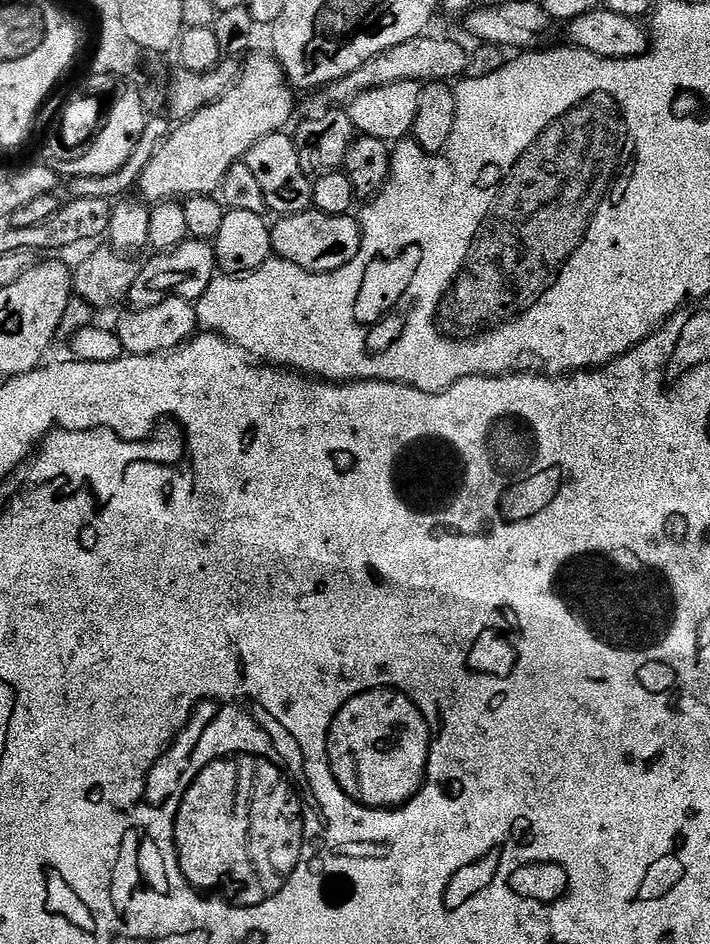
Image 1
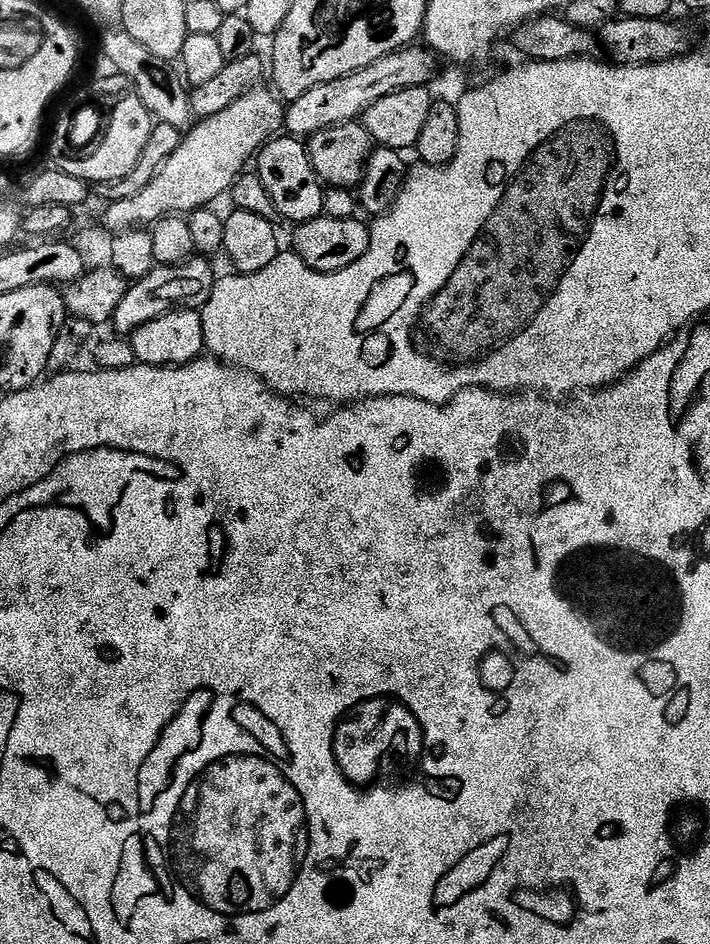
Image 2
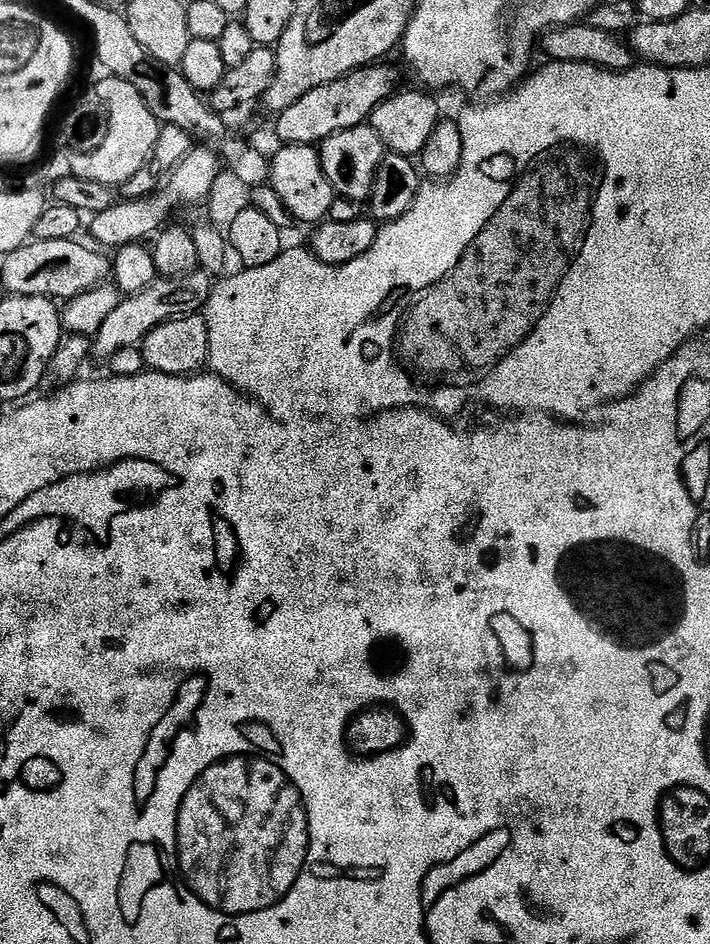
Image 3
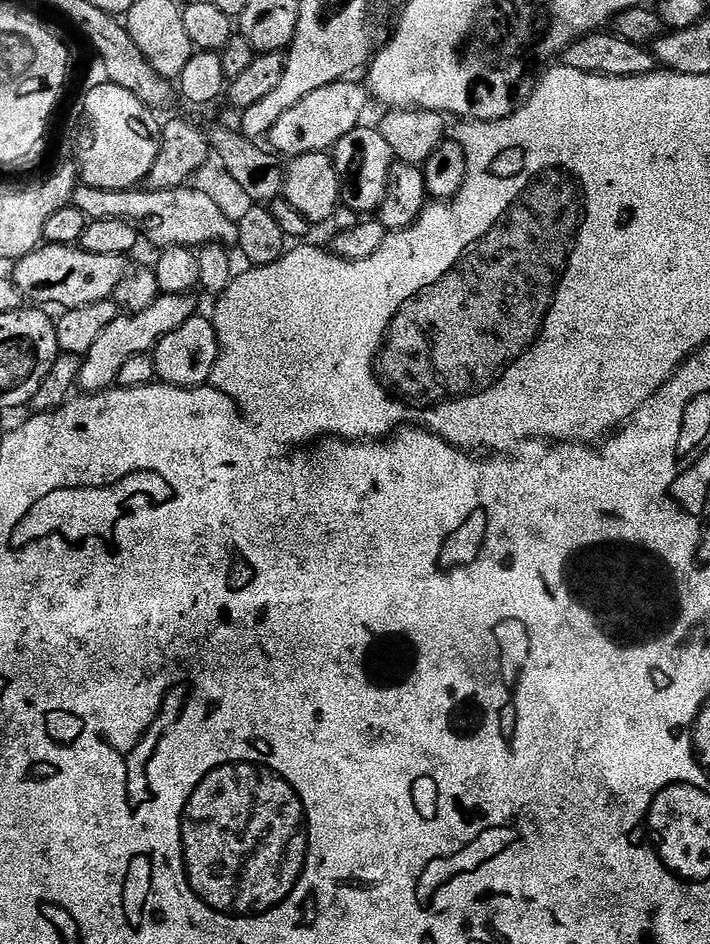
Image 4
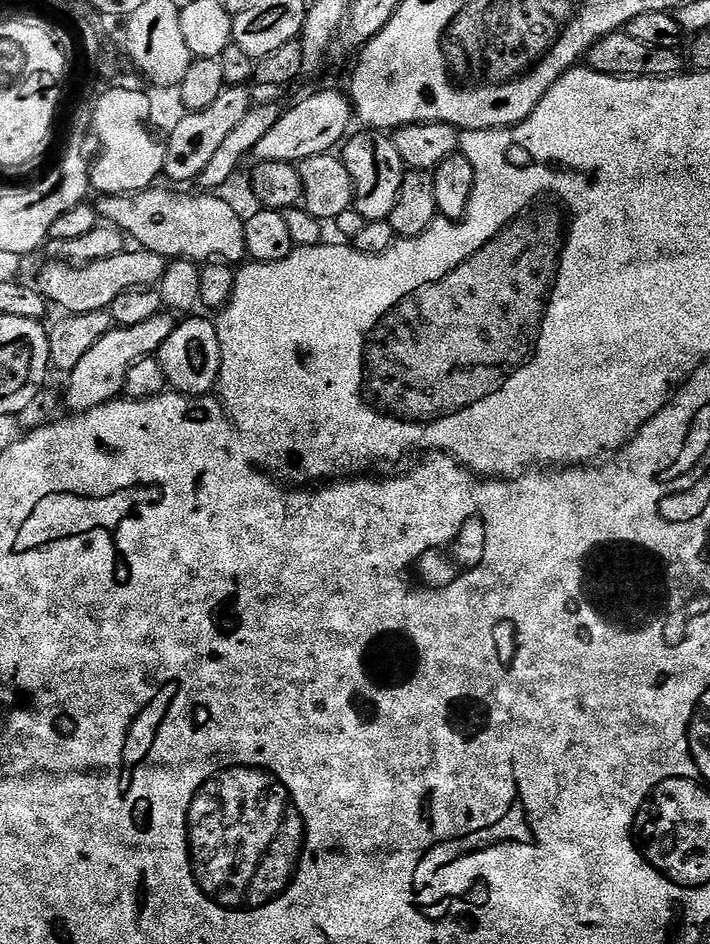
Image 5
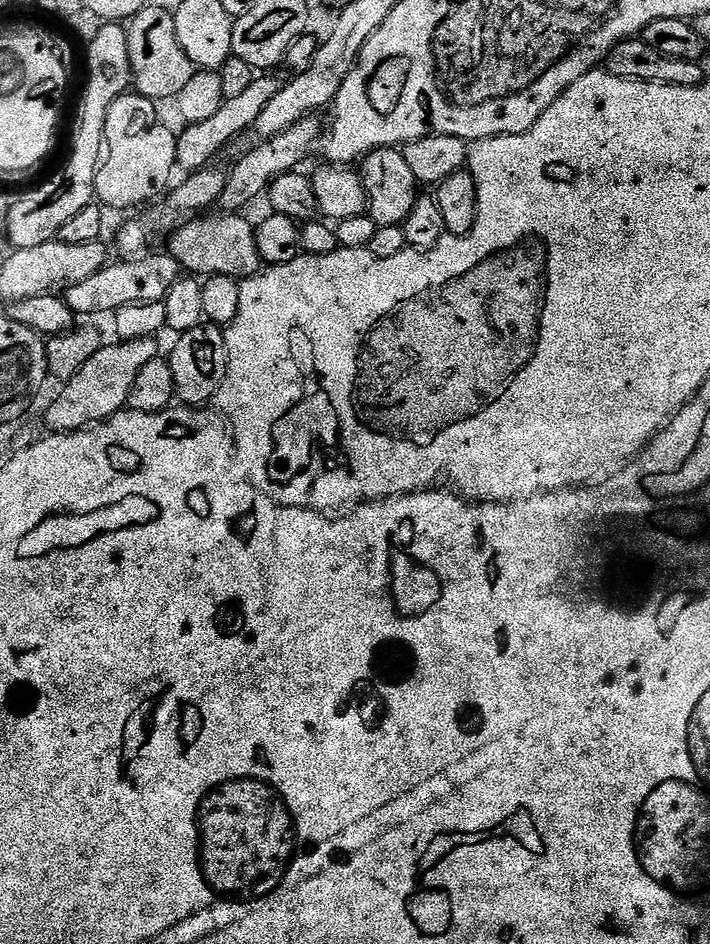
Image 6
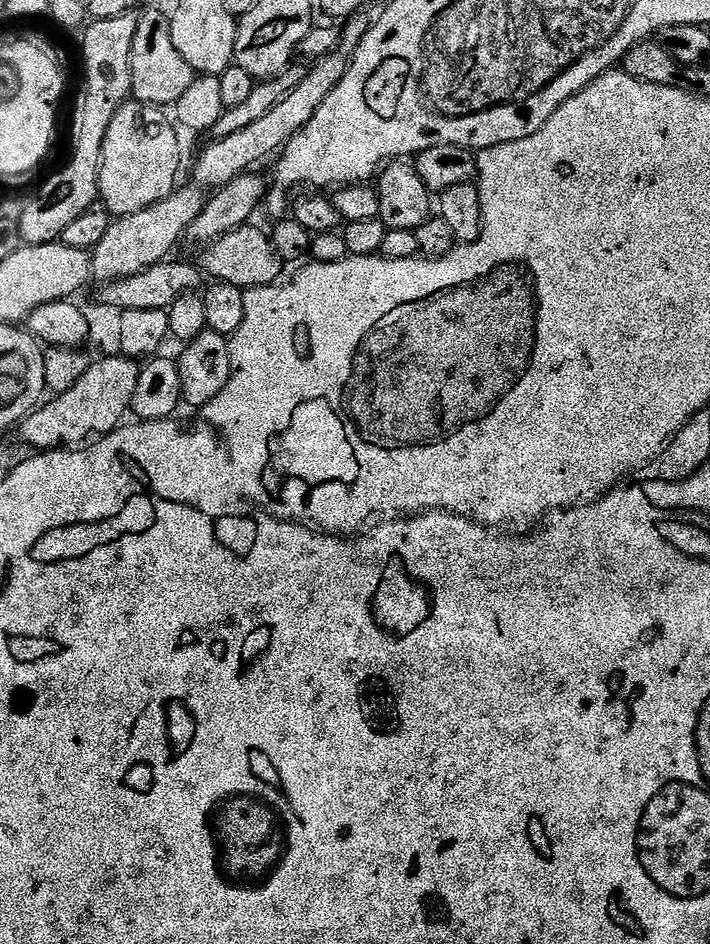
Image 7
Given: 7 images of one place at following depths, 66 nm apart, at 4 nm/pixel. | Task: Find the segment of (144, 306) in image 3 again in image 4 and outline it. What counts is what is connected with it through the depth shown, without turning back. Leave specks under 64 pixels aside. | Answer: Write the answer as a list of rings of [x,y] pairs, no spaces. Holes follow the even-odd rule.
[[[166,293],[154,302],[150,302],[150,306],[146,306],[146,310],[142,310],[138,314],[117,316],[114,322],[110,322],[110,326],[106,326],[106,330],[102,330],[98,342],[94,342],[94,346],[90,346],[90,350],[81,359],[79,387],[88,394],[107,392],[119,381],[122,366],[128,359],[132,356],[151,353],[156,343],[162,338],[166,338],[166,334],[178,330],[178,326],[182,326],[182,322],[197,315],[198,308],[196,308],[194,297],[195,295],[192,294]]]

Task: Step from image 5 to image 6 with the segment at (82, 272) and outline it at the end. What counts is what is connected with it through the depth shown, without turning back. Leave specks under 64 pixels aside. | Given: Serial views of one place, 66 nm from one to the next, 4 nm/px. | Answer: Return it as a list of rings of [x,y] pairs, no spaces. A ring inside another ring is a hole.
[[[170,254],[164,256],[148,256],[133,259],[128,264],[109,263],[100,272],[90,278],[71,285],[67,289],[66,301],[72,311],[81,316],[92,316],[95,312],[115,313],[116,309],[127,304],[147,302],[158,304],[167,298],[167,292],[182,276],[182,265]]]

